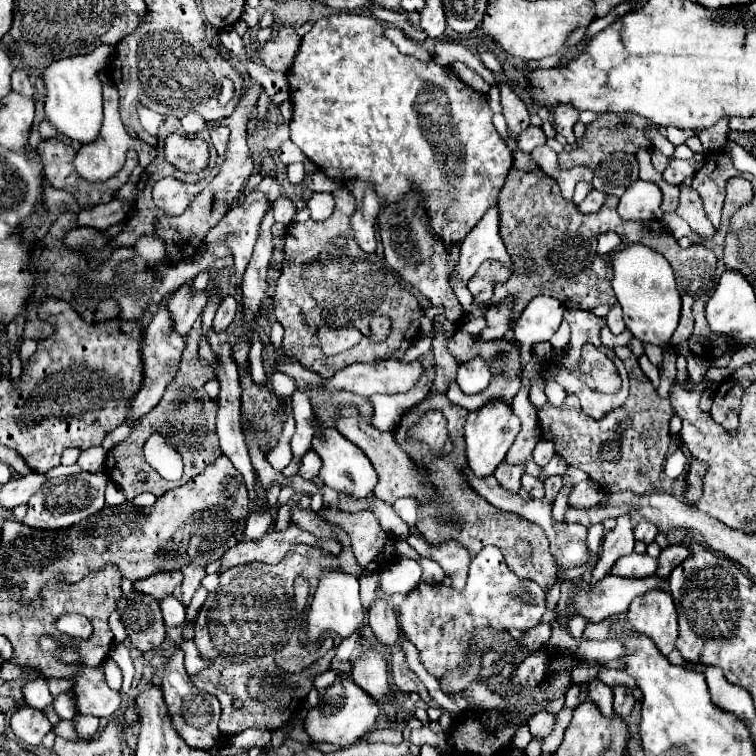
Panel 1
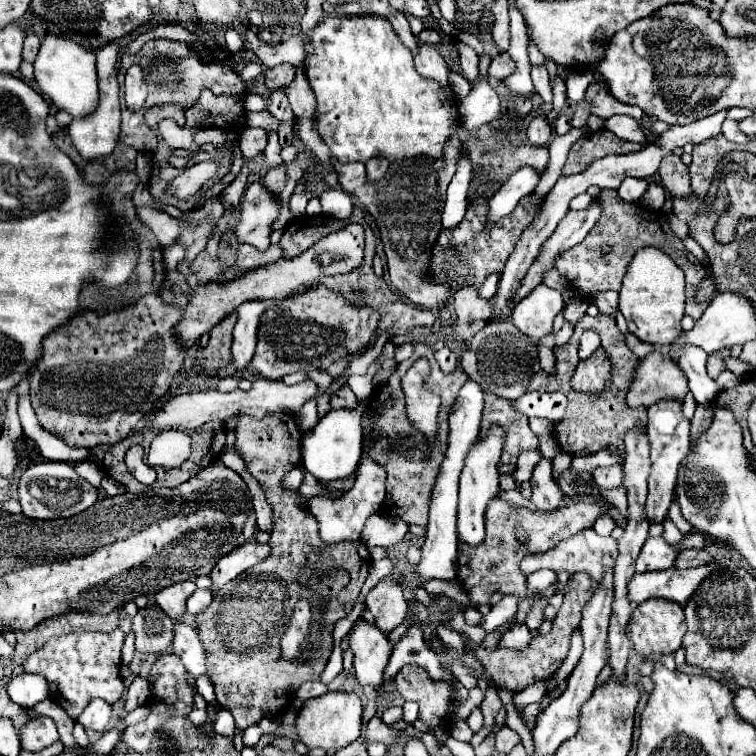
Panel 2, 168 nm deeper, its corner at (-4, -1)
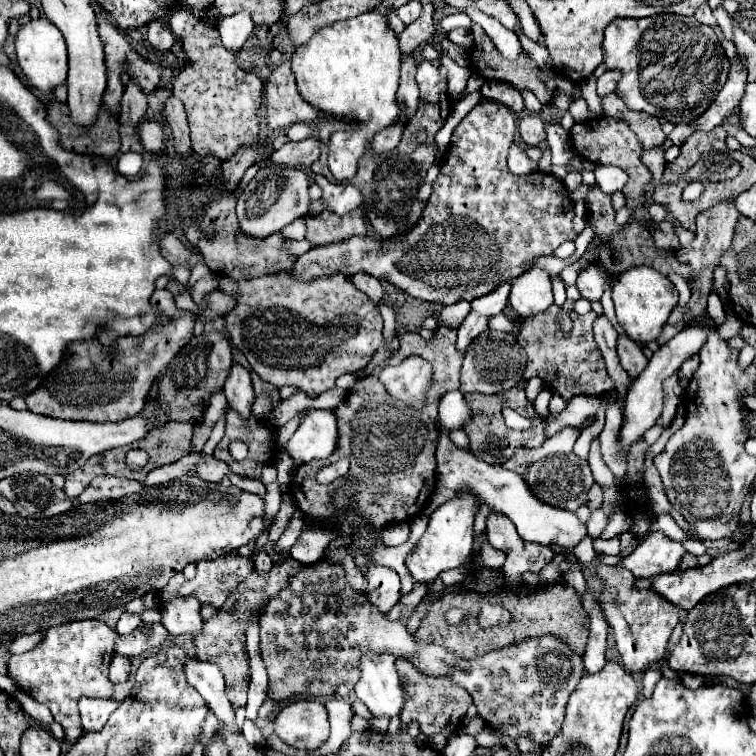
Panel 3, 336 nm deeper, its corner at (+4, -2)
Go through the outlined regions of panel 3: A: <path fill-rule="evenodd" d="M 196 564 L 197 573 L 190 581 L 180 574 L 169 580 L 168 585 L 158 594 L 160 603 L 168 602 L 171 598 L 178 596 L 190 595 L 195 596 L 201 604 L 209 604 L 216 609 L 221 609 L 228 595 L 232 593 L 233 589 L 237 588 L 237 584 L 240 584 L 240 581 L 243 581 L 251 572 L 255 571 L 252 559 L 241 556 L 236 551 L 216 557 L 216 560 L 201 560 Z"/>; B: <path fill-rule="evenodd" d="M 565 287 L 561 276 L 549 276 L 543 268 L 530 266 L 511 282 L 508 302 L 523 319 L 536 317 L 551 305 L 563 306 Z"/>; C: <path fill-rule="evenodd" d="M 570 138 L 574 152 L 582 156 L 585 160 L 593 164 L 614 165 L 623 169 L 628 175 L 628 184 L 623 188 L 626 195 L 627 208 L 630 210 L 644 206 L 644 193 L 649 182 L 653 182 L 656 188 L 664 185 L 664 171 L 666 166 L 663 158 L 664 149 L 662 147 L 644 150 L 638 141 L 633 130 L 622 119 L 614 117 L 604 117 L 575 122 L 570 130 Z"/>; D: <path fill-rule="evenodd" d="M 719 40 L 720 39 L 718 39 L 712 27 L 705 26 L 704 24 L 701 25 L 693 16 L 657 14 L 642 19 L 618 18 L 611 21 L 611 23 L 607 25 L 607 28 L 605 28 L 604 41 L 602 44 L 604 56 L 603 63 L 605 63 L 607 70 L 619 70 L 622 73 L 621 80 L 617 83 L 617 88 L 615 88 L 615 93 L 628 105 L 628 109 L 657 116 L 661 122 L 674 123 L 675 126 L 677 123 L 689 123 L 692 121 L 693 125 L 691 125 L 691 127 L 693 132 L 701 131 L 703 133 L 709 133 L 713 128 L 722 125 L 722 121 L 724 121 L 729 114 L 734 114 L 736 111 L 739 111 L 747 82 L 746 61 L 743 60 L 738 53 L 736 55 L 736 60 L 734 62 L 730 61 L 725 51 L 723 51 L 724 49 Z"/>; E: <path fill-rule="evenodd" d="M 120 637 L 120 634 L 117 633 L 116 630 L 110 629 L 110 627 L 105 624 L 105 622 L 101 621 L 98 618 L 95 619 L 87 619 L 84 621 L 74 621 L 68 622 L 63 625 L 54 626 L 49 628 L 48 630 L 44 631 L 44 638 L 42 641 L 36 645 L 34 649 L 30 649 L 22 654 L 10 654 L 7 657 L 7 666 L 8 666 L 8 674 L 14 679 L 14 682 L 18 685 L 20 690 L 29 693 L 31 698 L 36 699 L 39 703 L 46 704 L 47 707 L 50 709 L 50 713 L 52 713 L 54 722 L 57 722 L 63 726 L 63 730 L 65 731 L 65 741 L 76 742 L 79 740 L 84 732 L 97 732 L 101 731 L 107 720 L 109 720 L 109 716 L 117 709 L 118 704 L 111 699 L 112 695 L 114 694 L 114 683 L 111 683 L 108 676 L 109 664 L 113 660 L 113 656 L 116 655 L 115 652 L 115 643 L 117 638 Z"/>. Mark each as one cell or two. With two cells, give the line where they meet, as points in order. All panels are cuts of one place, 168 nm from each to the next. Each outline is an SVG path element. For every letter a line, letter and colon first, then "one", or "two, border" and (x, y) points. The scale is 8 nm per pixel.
A: one
B: two, border (552, 276), (551, 291), (554, 303)
C: two, border (643, 149), (640, 160), (650, 172), (652, 180)
D: two, border (731, 61), (725, 82), (713, 100), (694, 122)
E: two, border (110, 698), (83, 695), (77, 701), (79, 721), (84, 731)

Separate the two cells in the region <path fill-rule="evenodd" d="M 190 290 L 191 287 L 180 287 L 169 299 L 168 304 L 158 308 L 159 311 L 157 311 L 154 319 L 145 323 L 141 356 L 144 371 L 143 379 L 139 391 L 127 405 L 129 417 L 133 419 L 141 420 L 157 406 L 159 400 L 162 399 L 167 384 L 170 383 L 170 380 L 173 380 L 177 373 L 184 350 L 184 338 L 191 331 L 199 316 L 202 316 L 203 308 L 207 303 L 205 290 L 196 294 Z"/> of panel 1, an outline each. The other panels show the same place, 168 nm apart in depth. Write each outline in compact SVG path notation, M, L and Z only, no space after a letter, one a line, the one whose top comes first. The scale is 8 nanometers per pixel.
M180 287L175 291L173 297L166 304L166 311L170 315L172 330L185 338L193 324L202 316L203 308L207 303L207 294L201 290L196 294L192 293L191 287Z
M160 306L158 310L154 319L145 323L141 356L144 371L143 379L139 391L127 405L129 417L136 420L141 420L149 414L162 399L167 384L170 383L170 380L173 380L177 373L184 350L184 338L172 330L171 319L166 311L166 306Z

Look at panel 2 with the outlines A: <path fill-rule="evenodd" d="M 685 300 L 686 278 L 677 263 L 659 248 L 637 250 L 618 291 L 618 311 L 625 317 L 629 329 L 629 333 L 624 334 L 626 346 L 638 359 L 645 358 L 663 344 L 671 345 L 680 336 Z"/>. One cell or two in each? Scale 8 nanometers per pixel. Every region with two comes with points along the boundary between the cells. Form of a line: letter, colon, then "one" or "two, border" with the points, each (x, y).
A: two, border (629, 333), (643, 341), (657, 347)

